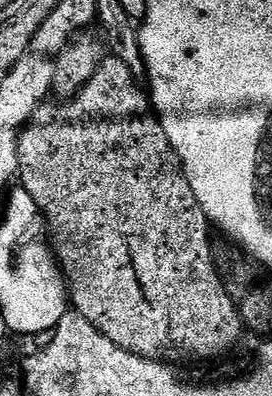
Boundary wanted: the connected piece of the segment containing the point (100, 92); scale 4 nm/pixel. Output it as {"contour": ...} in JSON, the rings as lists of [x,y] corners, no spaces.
{"contour":[[[108,56],[102,65],[98,68],[98,72],[94,72],[92,79],[86,84],[86,88],[82,88],[75,98],[67,99],[60,106],[45,105],[39,109],[33,116],[32,121],[25,126],[20,134],[20,171],[18,182],[26,192],[30,192],[30,196],[34,196],[34,204],[38,204],[40,213],[43,214],[45,223],[48,227],[50,235],[50,245],[53,255],[58,263],[59,269],[62,271],[64,280],[68,284],[68,293],[70,295],[70,306],[73,311],[82,316],[86,316],[86,320],[90,320],[90,324],[94,324],[94,328],[98,328],[98,332],[102,332],[110,340],[114,340],[114,344],[118,344],[118,348],[126,348],[130,352],[134,352],[143,358],[154,358],[157,360],[172,360],[168,358],[220,358],[223,354],[228,354],[240,342],[240,337],[246,334],[246,327],[240,318],[240,310],[236,307],[236,302],[228,295],[228,290],[224,286],[224,280],[220,276],[219,270],[216,269],[216,261],[212,255],[214,245],[213,239],[208,239],[208,230],[210,231],[210,223],[203,208],[198,204],[198,200],[194,196],[194,192],[190,188],[190,184],[184,178],[182,173],[182,163],[176,156],[176,150],[170,144],[170,140],[166,136],[166,132],[162,128],[160,119],[155,113],[150,112],[150,98],[146,93],[145,87],[132,75],[130,68],[126,68],[126,64],[122,64],[122,60]]]}

